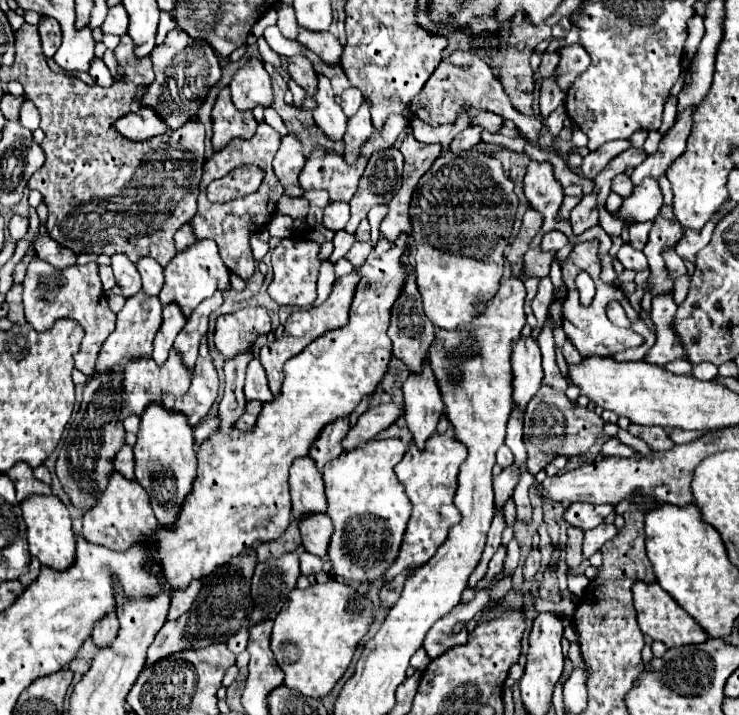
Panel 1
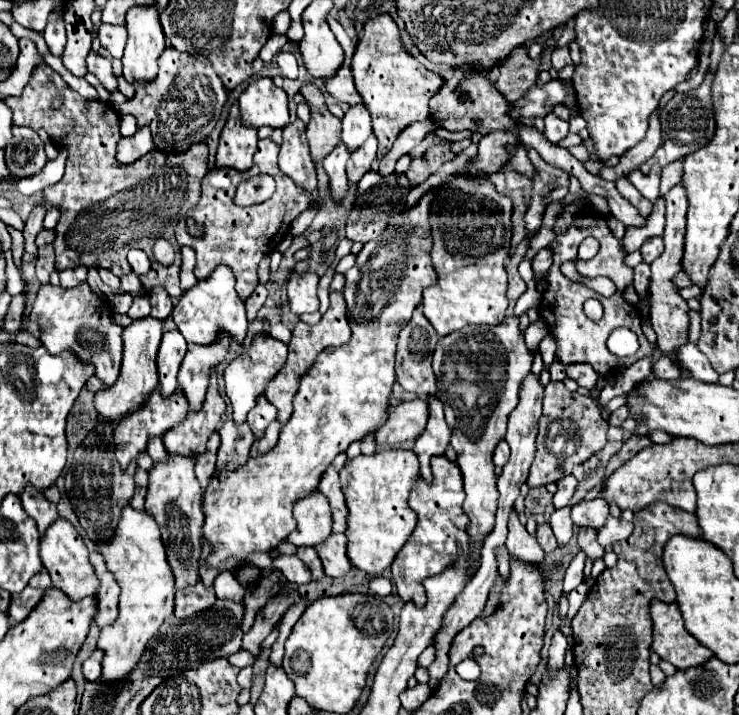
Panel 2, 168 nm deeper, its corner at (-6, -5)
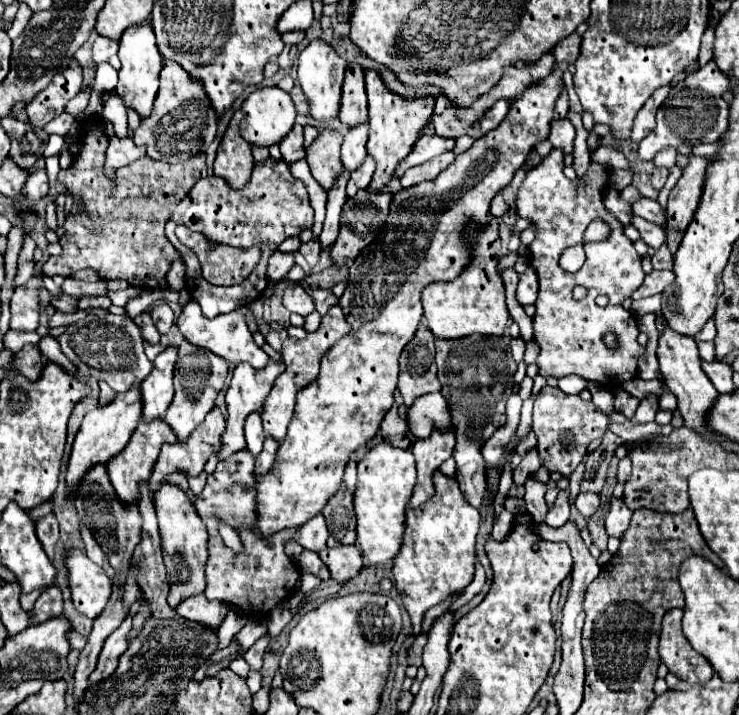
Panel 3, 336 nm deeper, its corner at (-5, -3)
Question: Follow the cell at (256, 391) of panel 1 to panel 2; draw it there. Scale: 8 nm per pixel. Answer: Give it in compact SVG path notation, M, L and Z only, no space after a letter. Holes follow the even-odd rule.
M260 397L258 403L256 403L256 407L248 413L246 423L248 423L248 427L252 429L254 437L260 439L260 437L264 437L266 427L268 427L270 421L274 421L274 419L276 419L276 407L274 407L272 403L268 403L266 397Z

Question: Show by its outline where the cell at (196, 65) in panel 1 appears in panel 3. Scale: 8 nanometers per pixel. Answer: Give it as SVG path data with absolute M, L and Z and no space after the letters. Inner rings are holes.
M165 61L161 69L161 87L153 103L153 111L149 117L141 119L141 125L133 133L133 141L137 145L147 145L147 155L151 159L179 163L187 161L195 153L205 151L217 127L217 113L205 93L201 81L193 81L193 77L175 61Z

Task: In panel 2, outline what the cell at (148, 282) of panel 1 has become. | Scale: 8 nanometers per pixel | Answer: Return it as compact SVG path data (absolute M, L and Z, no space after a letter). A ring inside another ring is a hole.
M156 287L150 291L150 303L152 303L152 317L154 319L168 319L168 315L172 313L172 299L168 297L168 293L162 289L162 287Z

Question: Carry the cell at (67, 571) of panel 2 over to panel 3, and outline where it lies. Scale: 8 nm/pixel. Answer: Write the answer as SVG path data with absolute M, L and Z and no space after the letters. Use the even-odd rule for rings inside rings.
M65 549L65 567L75 609L91 619L97 617L111 595L109 577L79 549Z

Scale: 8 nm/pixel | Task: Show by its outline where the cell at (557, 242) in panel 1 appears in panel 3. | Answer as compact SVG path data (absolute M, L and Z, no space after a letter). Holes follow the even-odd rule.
M528 268L520 274L519 285L517 285L517 301L521 305L529 305L535 303L537 299L537 274L535 270Z

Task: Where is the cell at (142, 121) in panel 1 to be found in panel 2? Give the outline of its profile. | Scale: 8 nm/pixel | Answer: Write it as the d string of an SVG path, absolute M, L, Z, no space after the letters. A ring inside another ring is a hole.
M148 127L136 131L132 137L122 137L118 141L118 151L116 151L116 159L120 163L134 163L136 159L144 157L148 151L154 149L154 141L152 141L152 133Z

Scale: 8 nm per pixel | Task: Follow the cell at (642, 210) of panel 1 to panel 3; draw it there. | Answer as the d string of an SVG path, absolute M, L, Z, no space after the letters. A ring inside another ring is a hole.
M661 149L661 151L655 155L653 163L655 163L655 167L671 169L671 167L675 165L675 155L677 155L677 151L675 151L675 149Z

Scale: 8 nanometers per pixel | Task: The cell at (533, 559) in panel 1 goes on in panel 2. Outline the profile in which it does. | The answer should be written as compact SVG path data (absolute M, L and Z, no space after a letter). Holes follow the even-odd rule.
M540 523L538 525L536 537L538 537L538 543L544 547L544 551L554 551L558 547L556 537L554 537L554 533L552 533L552 529L550 529L548 523Z

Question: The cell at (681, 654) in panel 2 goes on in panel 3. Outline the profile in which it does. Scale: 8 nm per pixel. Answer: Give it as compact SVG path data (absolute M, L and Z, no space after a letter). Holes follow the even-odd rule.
M669 609L663 617L663 629L659 637L661 661L679 679L705 685L713 677L713 667L701 653L697 653L689 645L687 637L681 631L681 617L683 609Z

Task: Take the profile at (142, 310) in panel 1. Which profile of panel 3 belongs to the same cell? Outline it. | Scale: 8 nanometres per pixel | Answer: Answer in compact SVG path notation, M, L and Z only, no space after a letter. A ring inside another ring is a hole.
M133 385L129 391L119 393L107 405L97 407L85 415L81 429L75 437L69 467L67 467L67 493L69 495L75 493L75 485L83 479L83 475L87 473L87 469L91 469L91 465L107 463L111 457L115 457L115 453L119 453L127 445L131 433L135 431L135 425L141 419L141 415L143 415L143 401L141 401L139 385Z

